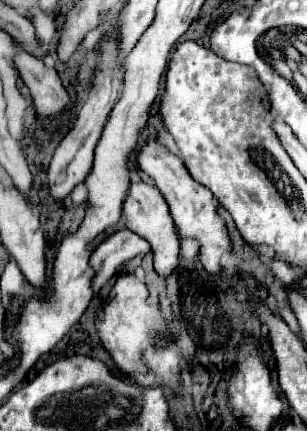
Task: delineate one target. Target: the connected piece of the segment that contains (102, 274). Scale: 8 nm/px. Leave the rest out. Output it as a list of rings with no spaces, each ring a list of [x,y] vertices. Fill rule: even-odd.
[[[127,228],[119,230],[117,234],[111,234],[89,258],[89,266],[95,270],[93,292],[97,294],[127,260],[147,252],[151,252],[151,246],[139,234]]]

